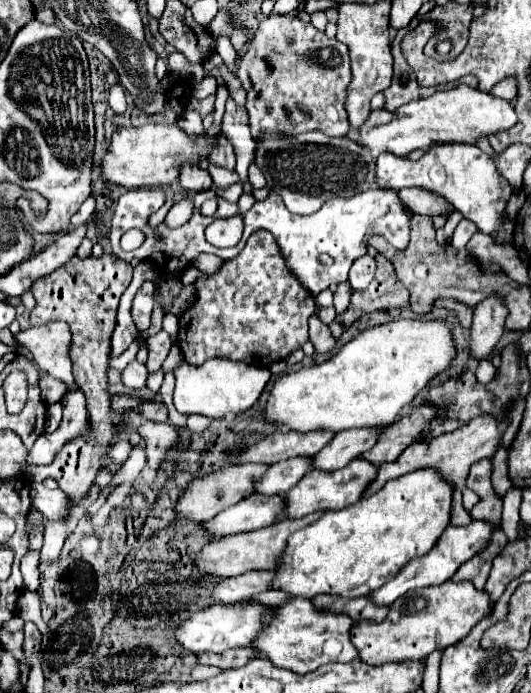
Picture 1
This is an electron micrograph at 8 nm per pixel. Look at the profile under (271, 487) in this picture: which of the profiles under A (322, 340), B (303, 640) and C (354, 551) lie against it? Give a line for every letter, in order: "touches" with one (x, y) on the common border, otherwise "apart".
A: apart
B: apart
C: apart

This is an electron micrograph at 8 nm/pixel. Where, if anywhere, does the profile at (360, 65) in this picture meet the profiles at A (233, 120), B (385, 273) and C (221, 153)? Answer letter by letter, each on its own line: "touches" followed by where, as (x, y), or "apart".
A: apart
B: apart
C: apart

